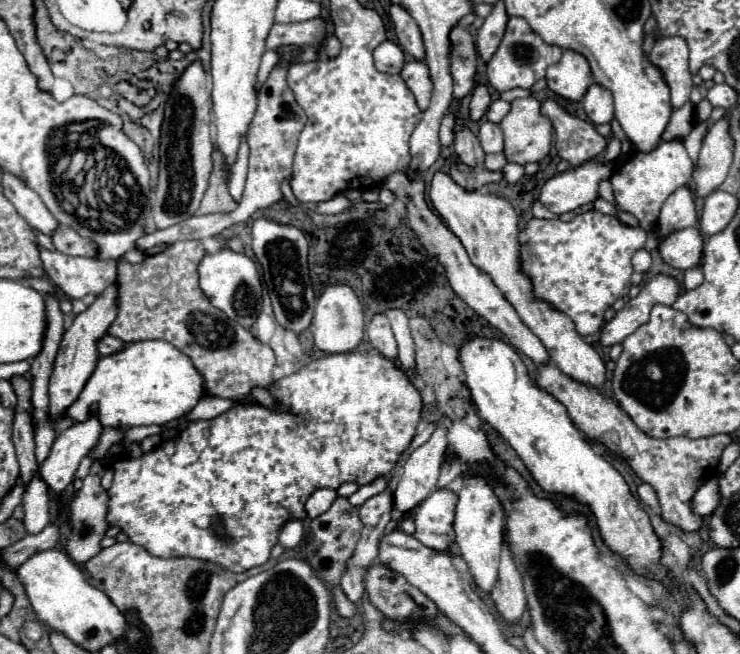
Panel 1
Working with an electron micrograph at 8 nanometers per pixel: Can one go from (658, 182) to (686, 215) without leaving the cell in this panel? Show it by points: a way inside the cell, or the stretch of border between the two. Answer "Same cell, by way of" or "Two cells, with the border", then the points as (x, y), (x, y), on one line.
Two cells, with the border (656, 233), (660, 210), (662, 209), (664, 202), (670, 197), (670, 194), (673, 194), (678, 188), (687, 185)

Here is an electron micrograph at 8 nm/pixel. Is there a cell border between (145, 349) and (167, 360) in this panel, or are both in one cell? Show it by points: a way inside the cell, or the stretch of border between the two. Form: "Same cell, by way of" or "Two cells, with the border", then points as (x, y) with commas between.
Same cell, by way of (164, 365)

